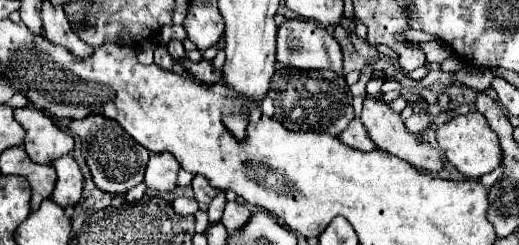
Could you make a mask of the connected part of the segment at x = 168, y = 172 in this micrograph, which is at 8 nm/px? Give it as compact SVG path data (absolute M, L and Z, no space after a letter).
M151 155L145 171L145 185L155 191L173 191L177 187L177 161L173 155Z

